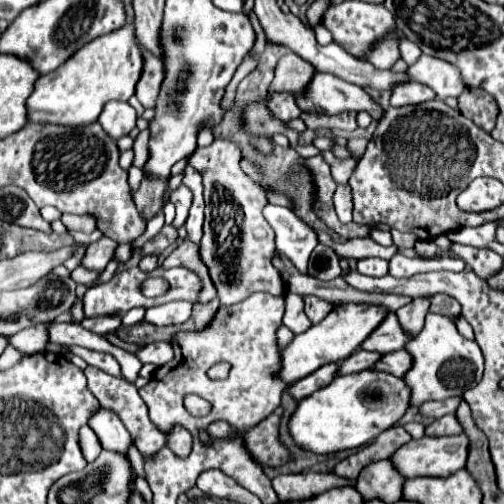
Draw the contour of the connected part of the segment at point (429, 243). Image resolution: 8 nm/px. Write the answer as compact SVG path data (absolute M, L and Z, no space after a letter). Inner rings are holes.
M419 240L415 244L415 252L421 254L421 256L425 256L425 258L435 258L435 256L441 256L441 258L459 258L451 250L441 250L433 240Z

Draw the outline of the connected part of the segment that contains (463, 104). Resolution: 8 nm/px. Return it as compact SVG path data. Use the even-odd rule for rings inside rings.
M467 88L459 96L459 110L461 114L465 114L465 118L473 120L485 132L491 132L495 128L499 108L497 102L491 98L491 94L487 94L485 90Z

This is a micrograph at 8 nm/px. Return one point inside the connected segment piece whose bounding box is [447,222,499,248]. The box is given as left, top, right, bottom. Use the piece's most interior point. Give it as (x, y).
(479, 237)

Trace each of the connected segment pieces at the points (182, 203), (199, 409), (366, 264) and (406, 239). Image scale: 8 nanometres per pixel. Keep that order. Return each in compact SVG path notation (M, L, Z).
M181 184L177 190L171 192L169 202L173 202L175 208L177 208L177 216L175 216L175 220L173 220L171 226L173 228L181 228L185 224L185 220L187 220L187 212L189 212L192 204L192 193L187 186Z
M188 394L184 398L184 405L195 417L201 417L204 412L209 412L211 404L195 394Z
M361 258L357 270L365 276L385 276L389 272L389 262L383 258Z
M391 230L393 234L393 244L395 246L403 246L403 248L413 248L413 244L417 242L417 236L411 232L399 232L399 230Z

